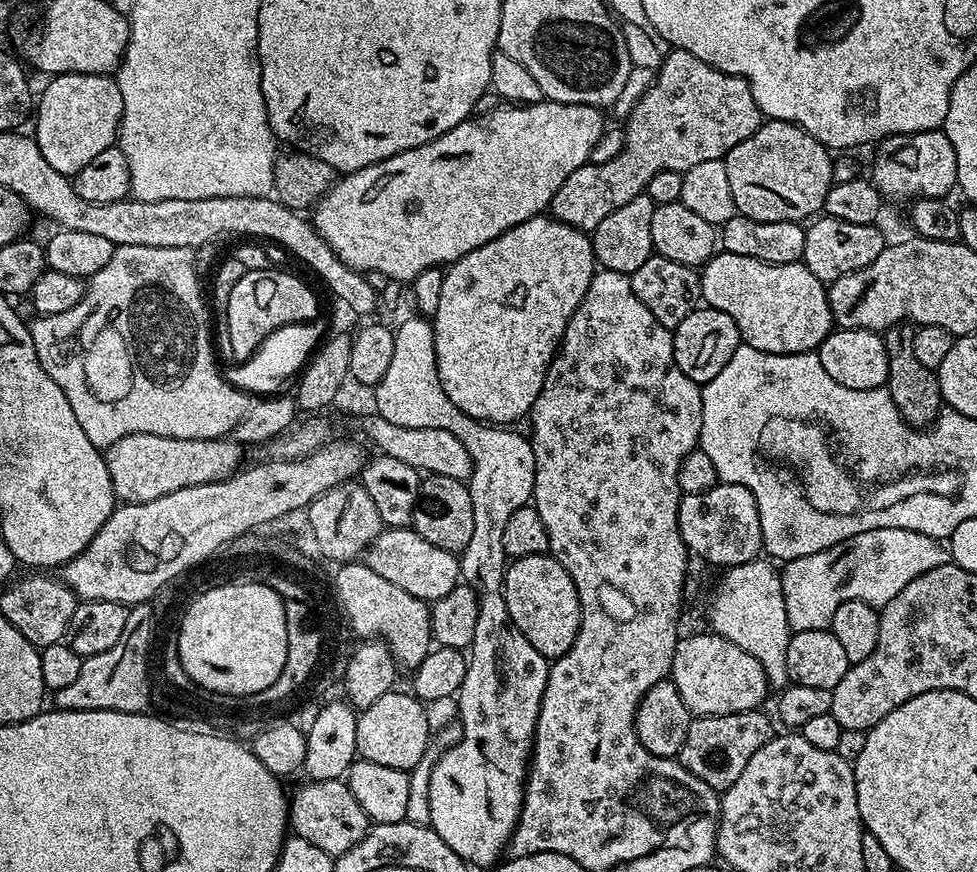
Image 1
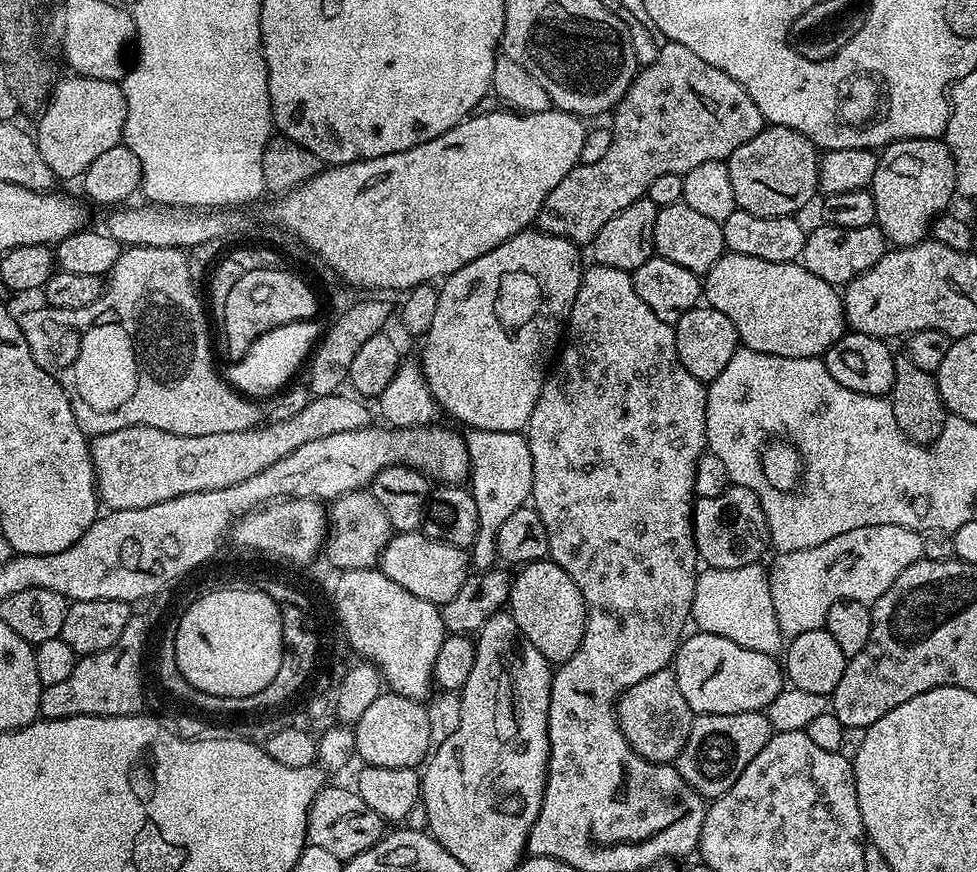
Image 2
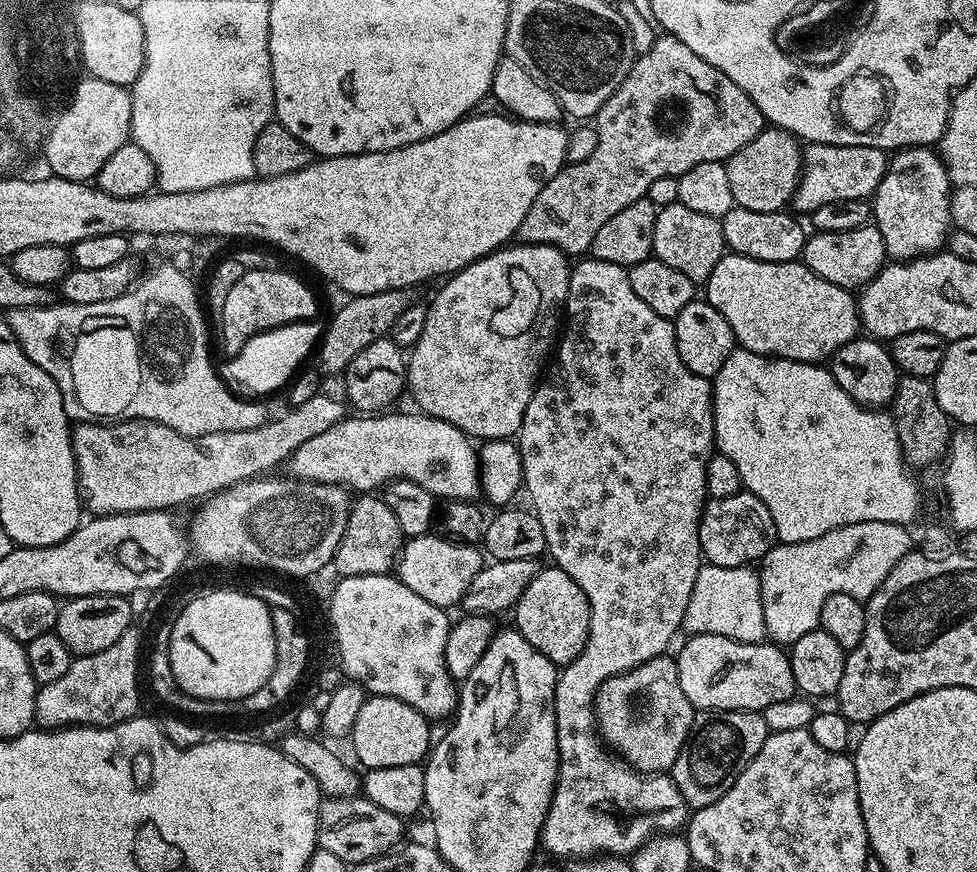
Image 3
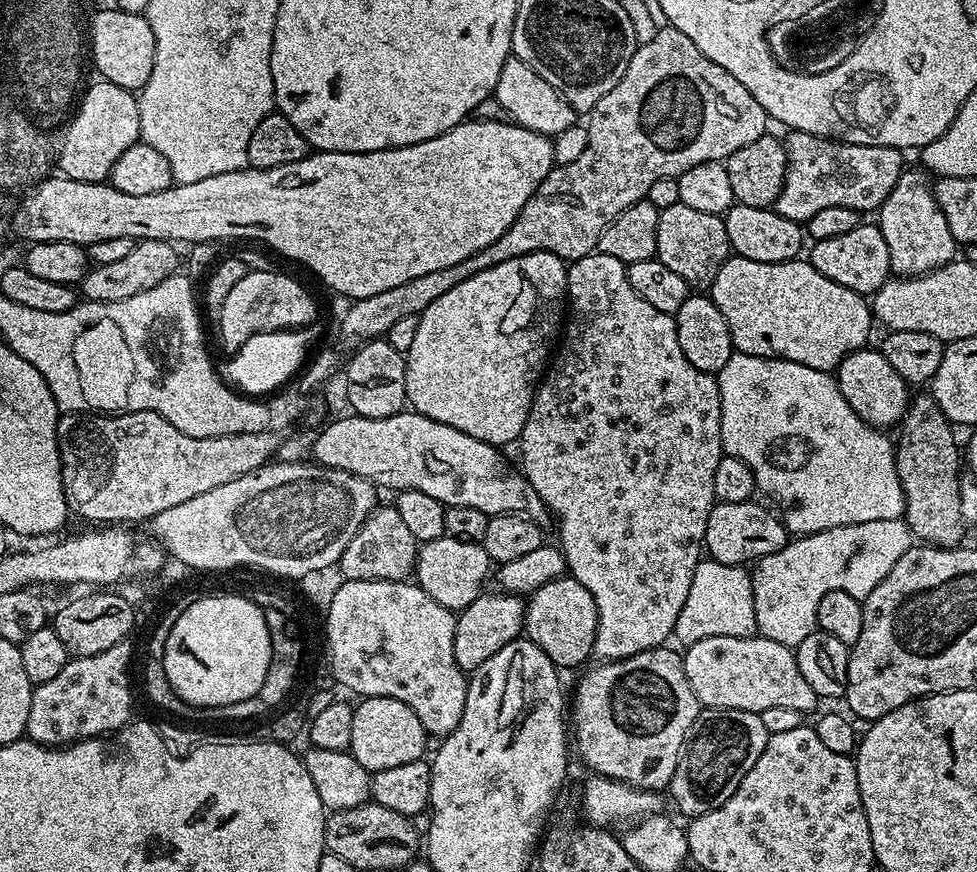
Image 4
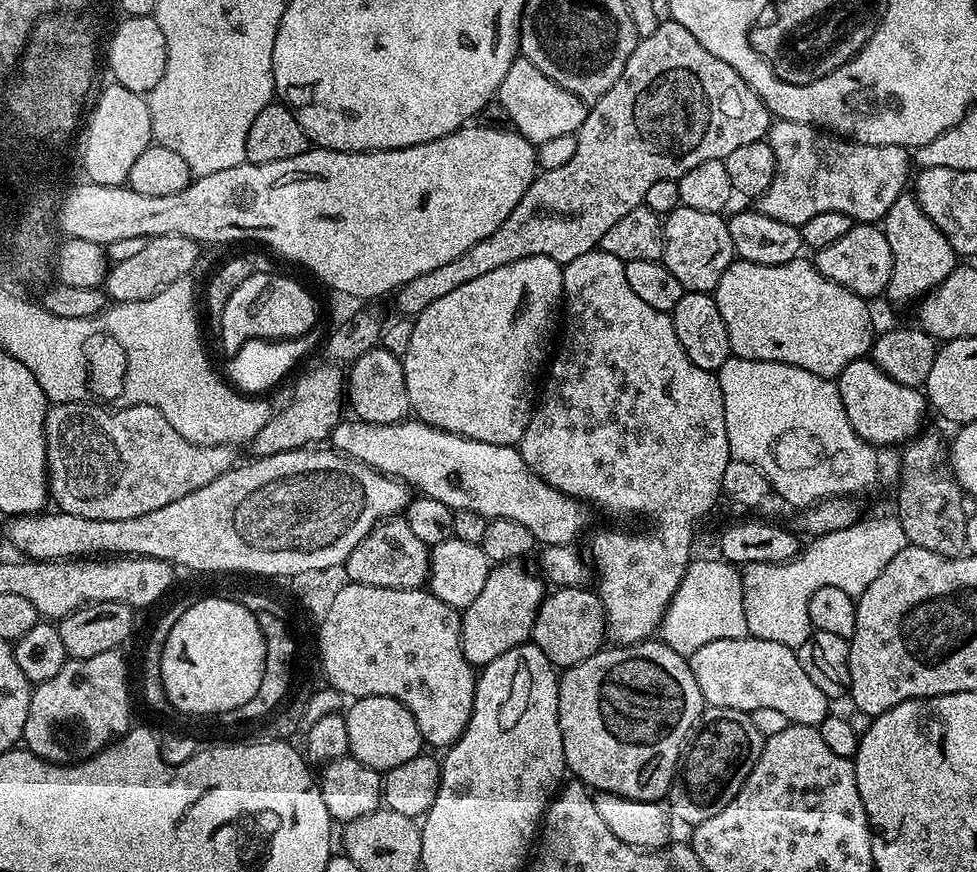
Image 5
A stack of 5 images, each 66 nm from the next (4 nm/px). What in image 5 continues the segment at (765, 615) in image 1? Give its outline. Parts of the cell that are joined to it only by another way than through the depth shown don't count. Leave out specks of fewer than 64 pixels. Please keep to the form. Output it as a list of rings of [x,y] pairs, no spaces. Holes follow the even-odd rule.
[[[696,558],[689,563],[678,590],[674,590],[674,598],[670,598],[660,619],[659,639],[686,658],[691,658],[694,650],[706,646],[706,642],[748,636],[746,610],[742,606],[741,569],[723,558],[715,559]]]

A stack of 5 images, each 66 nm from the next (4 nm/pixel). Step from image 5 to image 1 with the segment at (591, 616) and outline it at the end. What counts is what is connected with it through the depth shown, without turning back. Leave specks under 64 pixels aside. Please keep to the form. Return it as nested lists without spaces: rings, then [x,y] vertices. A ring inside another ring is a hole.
[[[550,554],[543,556],[527,556],[512,560],[504,571],[504,597],[506,598],[506,610],[510,610],[510,618],[514,626],[542,654],[544,659],[551,662],[566,654],[574,646],[574,638],[580,629],[580,599],[578,590],[574,586],[574,578],[566,574],[566,570]]]

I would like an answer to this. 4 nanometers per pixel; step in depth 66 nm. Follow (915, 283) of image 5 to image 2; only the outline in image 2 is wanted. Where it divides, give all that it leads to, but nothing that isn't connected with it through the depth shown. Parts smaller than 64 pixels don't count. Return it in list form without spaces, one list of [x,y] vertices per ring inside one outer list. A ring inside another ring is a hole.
[[[906,138],[888,144],[879,153],[870,191],[874,198],[874,210],[876,211],[875,225],[884,231],[885,241],[889,245],[902,248],[918,244],[929,235],[932,221],[937,216],[949,211],[948,203],[951,202],[952,196],[957,195],[956,163],[952,157],[952,152],[943,139]]]

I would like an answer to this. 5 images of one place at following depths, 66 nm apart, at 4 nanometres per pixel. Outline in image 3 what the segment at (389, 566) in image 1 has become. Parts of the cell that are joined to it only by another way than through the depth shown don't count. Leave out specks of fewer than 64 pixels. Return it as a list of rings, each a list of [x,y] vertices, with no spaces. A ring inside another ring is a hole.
[[[429,534],[405,539],[394,572],[407,588],[414,590],[414,594],[426,598],[426,602],[434,602],[434,606],[452,610],[452,607],[455,609],[459,605],[466,590],[470,590],[474,574],[478,574],[485,563],[485,553],[477,545],[458,544],[443,535]]]

